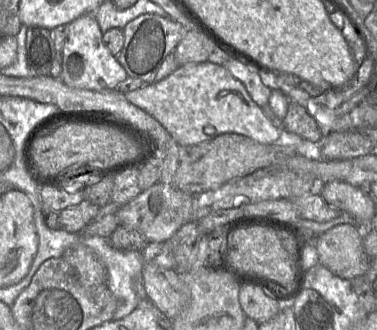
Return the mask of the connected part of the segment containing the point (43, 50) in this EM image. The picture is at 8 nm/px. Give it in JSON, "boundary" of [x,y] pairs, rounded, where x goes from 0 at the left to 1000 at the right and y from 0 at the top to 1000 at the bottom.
{"boundary":[[[77,79],[69,97],[69,179],[77,233],[133,230],[149,170],[135,94],[106,79]]]}

